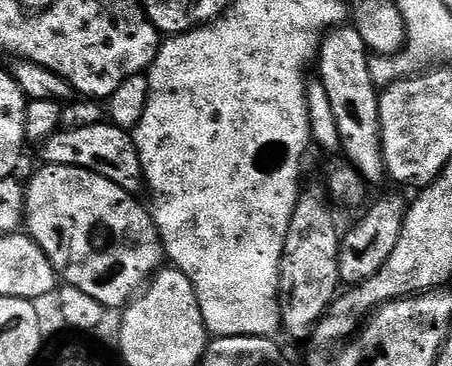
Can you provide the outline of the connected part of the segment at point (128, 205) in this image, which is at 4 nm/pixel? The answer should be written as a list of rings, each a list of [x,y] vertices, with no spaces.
[[[49,164],[41,167],[43,170],[39,172],[38,178],[42,182],[38,182],[34,186],[34,206],[32,202],[32,214],[38,217],[38,222],[46,230],[58,230],[58,238],[66,247],[66,262],[70,267],[67,268],[66,274],[64,270],[64,278],[70,281],[69,285],[75,290],[84,292],[90,298],[97,298],[98,302],[104,308],[110,306],[118,306],[122,308],[127,305],[130,299],[139,293],[155,277],[158,265],[164,259],[164,243],[162,241],[162,231],[158,229],[158,224],[153,213],[150,214],[125,190],[122,182],[113,182],[111,178],[105,178],[102,174],[97,174],[94,170],[85,170],[79,166],[52,166]]]

